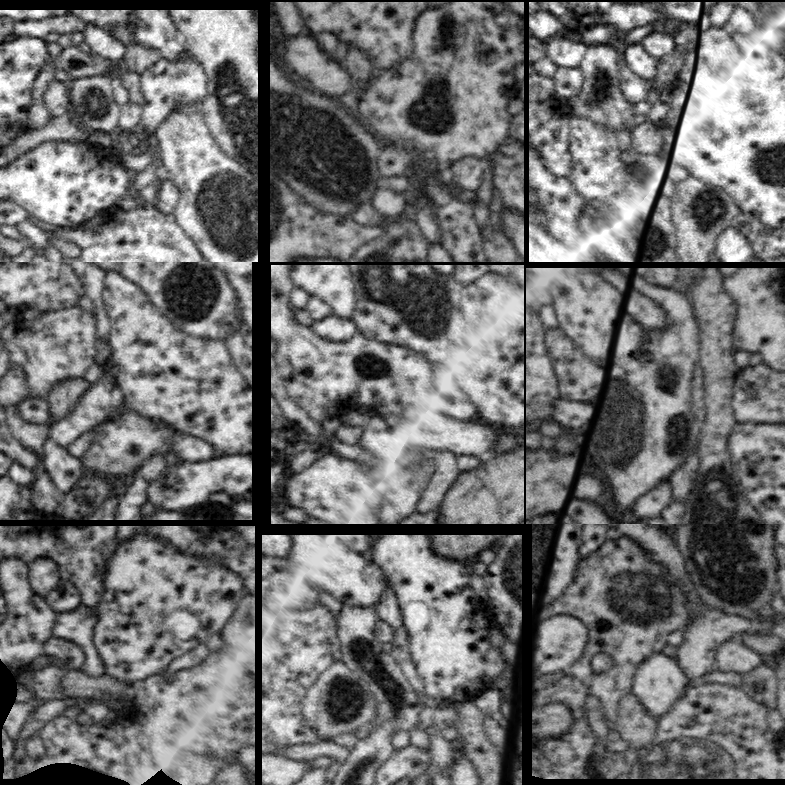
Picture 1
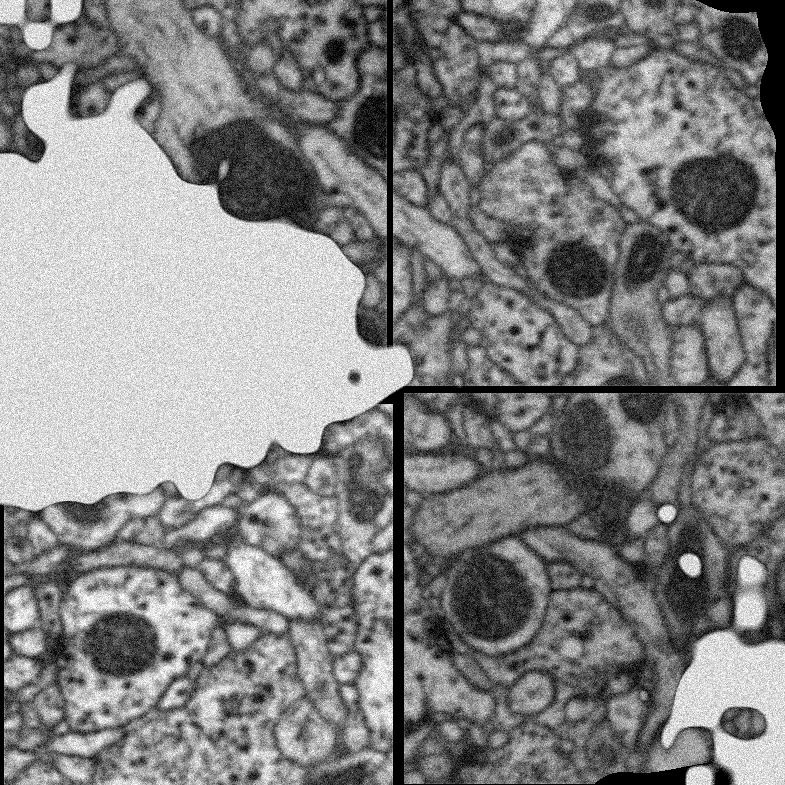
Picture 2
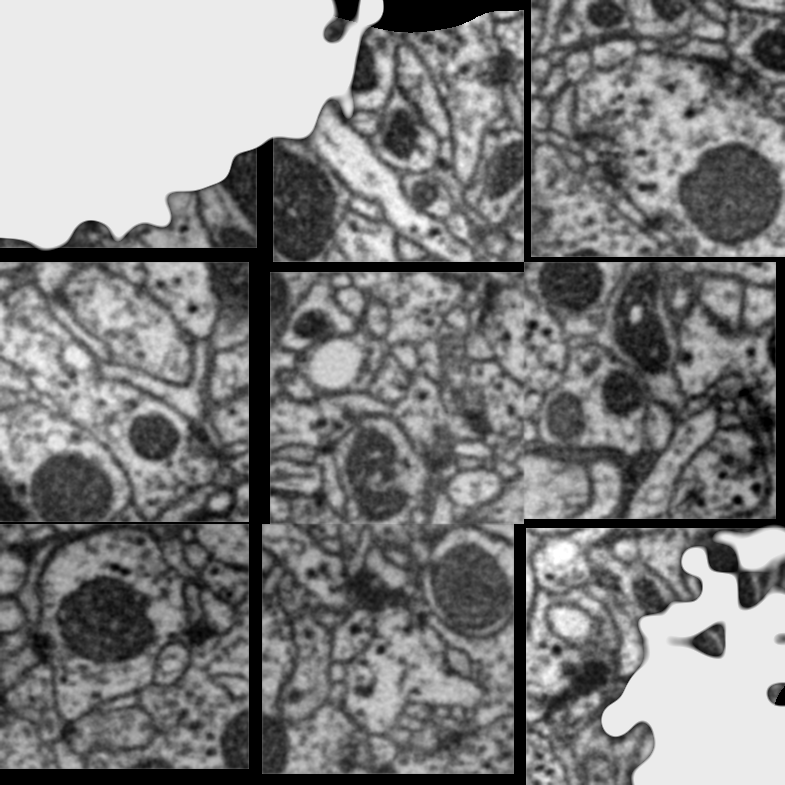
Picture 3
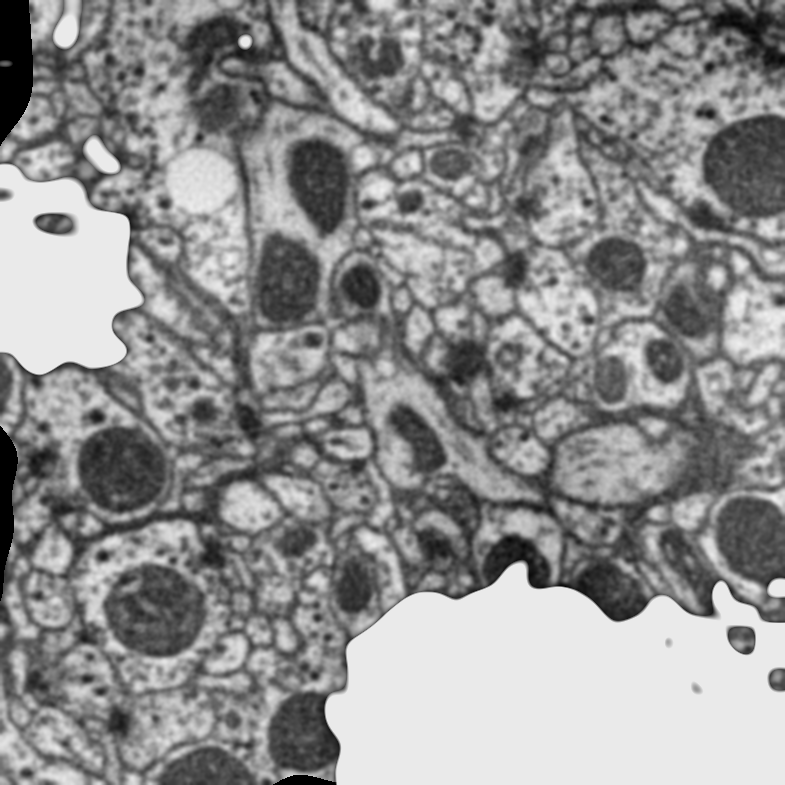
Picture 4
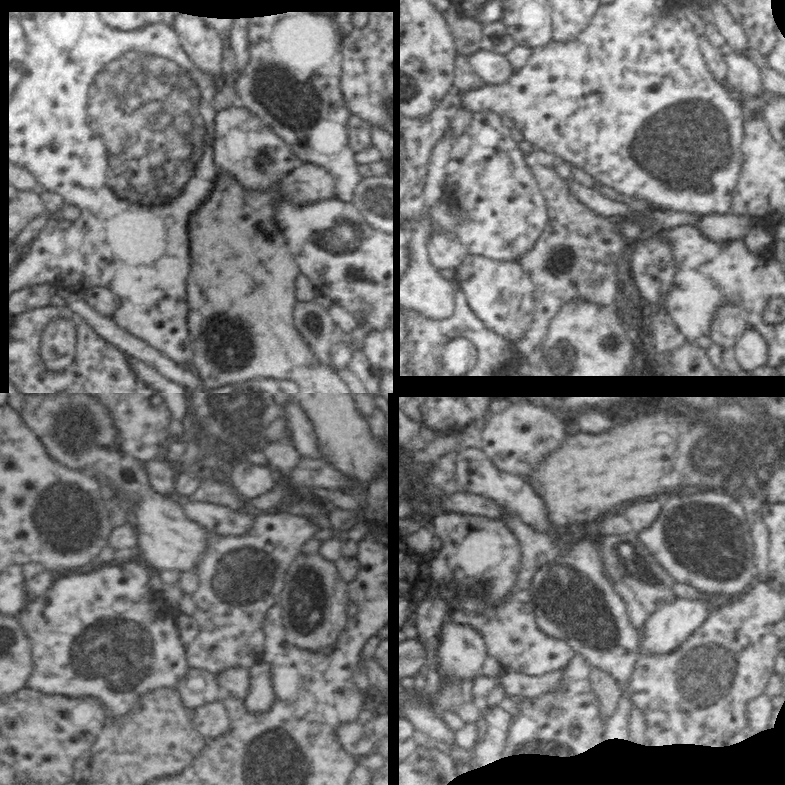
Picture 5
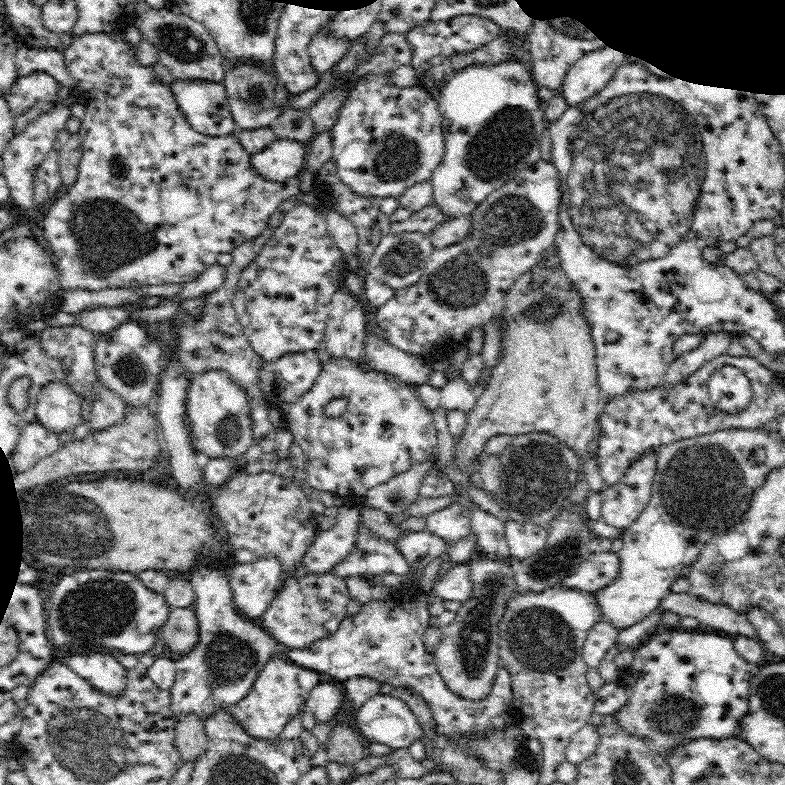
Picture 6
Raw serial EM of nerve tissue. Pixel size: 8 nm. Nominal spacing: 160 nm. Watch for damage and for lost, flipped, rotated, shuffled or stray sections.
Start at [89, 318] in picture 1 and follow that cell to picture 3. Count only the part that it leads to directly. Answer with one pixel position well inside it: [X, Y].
[3, 375]

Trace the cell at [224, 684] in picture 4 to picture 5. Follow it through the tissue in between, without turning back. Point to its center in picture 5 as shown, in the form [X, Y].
[212, 720]

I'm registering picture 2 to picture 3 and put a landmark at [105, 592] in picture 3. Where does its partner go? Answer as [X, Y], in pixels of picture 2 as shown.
[122, 620]

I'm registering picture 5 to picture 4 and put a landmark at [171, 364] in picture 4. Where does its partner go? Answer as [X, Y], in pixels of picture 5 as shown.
[107, 405]

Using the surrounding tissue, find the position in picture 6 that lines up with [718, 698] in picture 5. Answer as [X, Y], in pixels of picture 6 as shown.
[80, 768]

